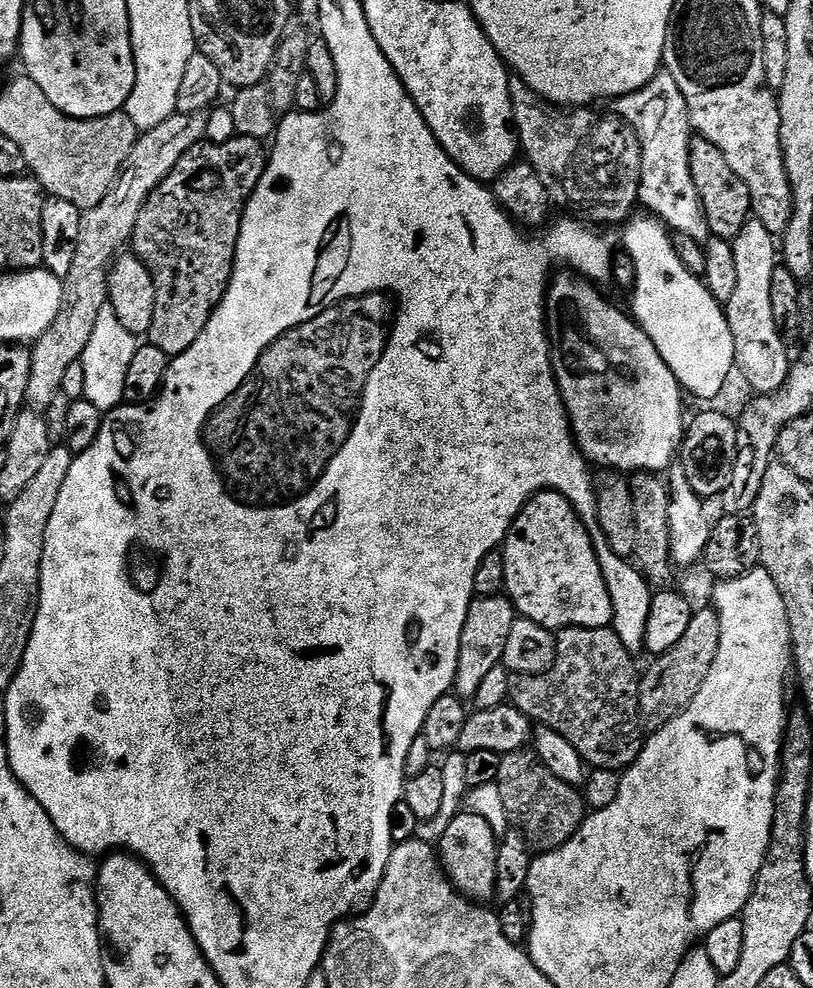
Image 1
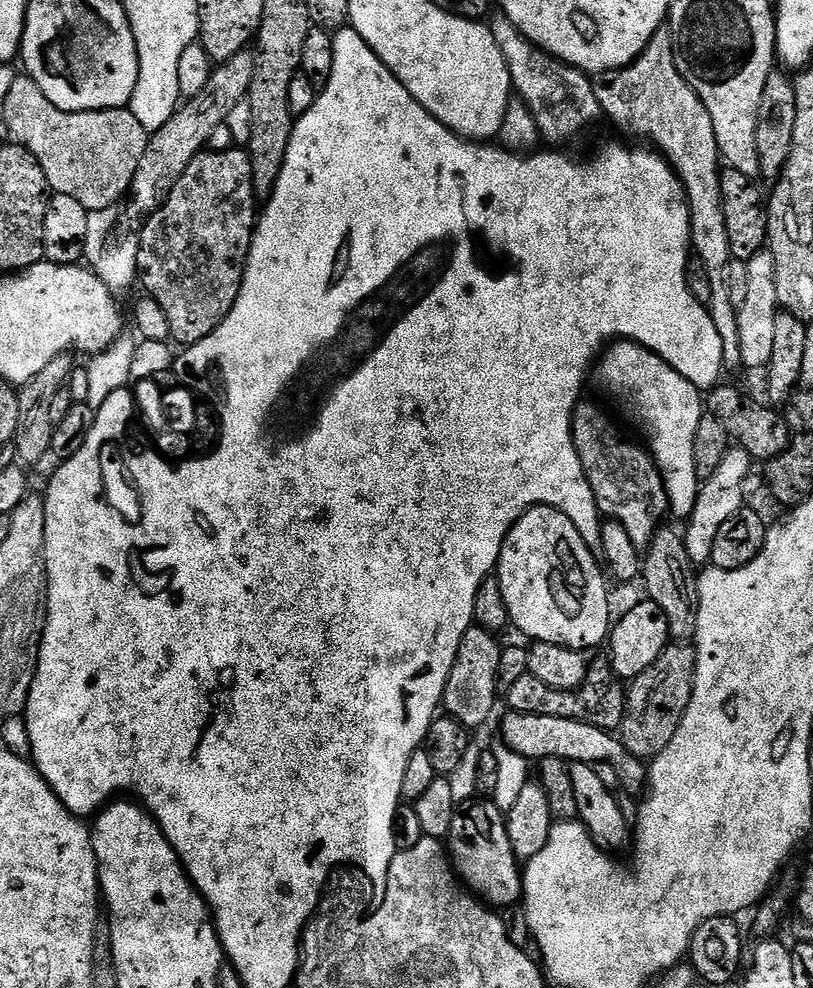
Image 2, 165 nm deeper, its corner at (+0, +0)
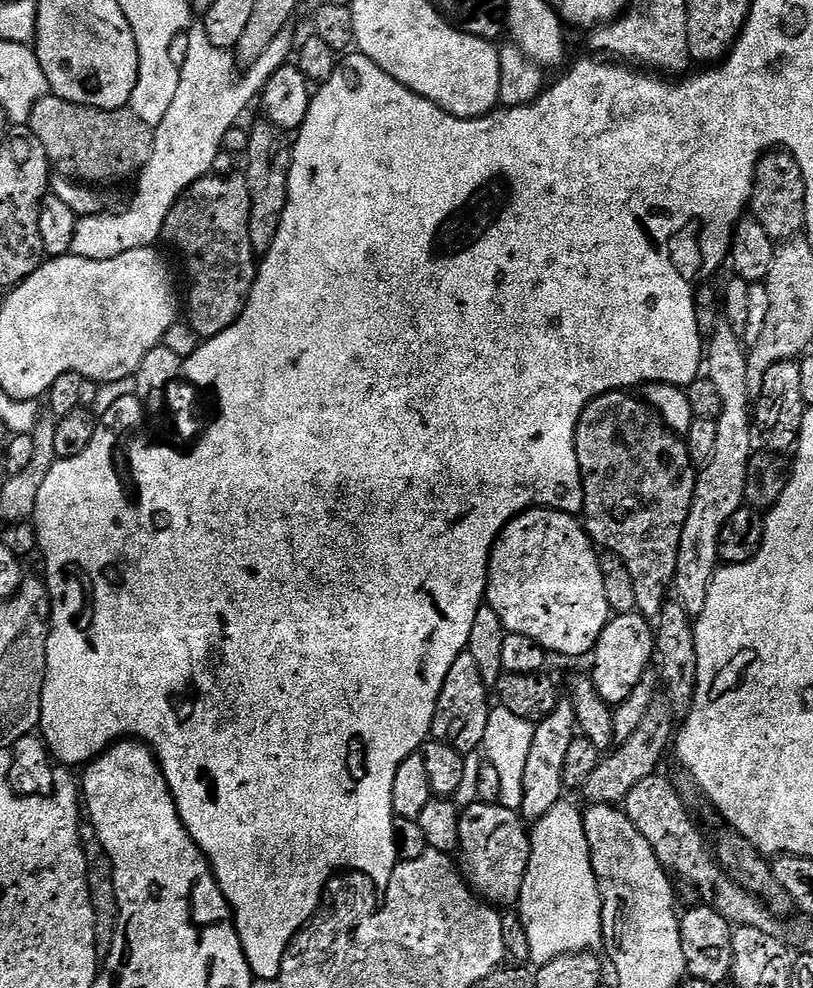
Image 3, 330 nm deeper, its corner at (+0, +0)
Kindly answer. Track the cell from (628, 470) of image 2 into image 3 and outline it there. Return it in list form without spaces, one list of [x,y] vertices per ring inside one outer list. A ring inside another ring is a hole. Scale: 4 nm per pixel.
[[[624,390],[602,394],[590,401],[578,418],[576,453],[578,454],[578,466],[580,467],[580,484],[584,487],[582,523],[597,549],[618,554],[618,558],[622,558],[622,562],[626,562],[626,570],[630,570],[630,578],[634,582],[636,611],[642,616],[655,618],[660,615],[660,611],[664,608],[665,604],[669,603],[670,593],[673,591],[676,583],[676,567],[678,566],[678,554],[680,553],[680,543],[682,542],[682,530],[686,526],[686,518],[690,514],[690,506],[692,505],[694,490],[696,489],[698,468],[690,458],[687,443],[677,433],[670,431],[664,425],[664,419],[655,410],[648,407],[643,399],[635,400],[632,396],[635,395],[629,394]]]

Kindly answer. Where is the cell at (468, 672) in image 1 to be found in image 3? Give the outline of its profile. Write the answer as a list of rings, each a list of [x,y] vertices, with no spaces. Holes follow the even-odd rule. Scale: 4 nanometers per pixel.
[[[468,651],[454,658],[454,666],[450,666],[450,674],[446,674],[446,682],[442,682],[440,697],[436,703],[436,713],[432,719],[431,739],[442,742],[446,746],[454,746],[454,750],[465,754],[479,749],[486,738],[486,722],[490,711],[490,689],[482,682],[482,673],[474,658]]]

